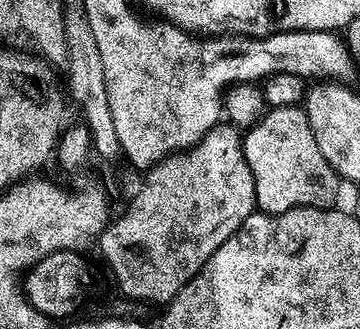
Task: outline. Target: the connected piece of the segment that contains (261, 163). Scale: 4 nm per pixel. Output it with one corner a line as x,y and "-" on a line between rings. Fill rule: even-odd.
299,105
268,108
258,121
242,134
242,139
245,163
249,163
249,171
253,171
255,204
262,212
284,213
297,207
325,209
336,204
335,196
339,193
341,178
333,171
333,167
329,167
329,159
321,155
321,147
317,147
317,139
313,139
313,127
309,127
307,114

